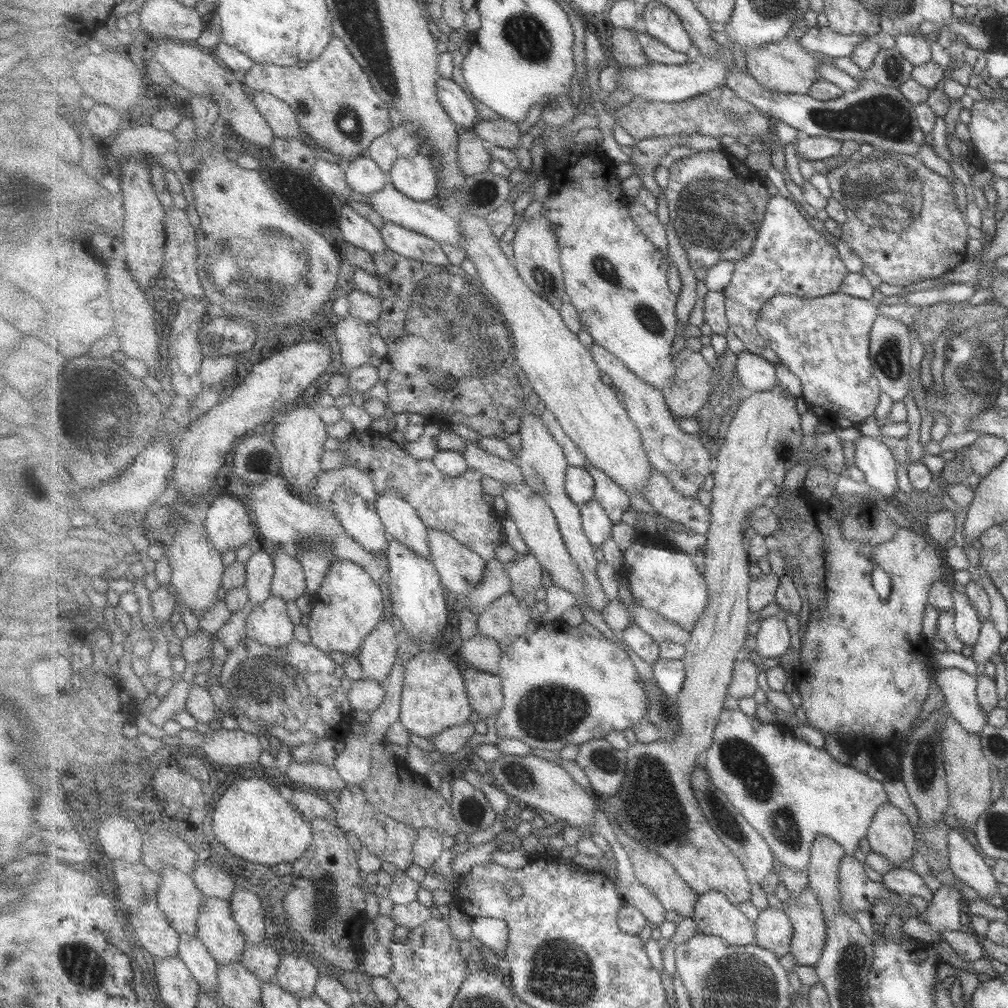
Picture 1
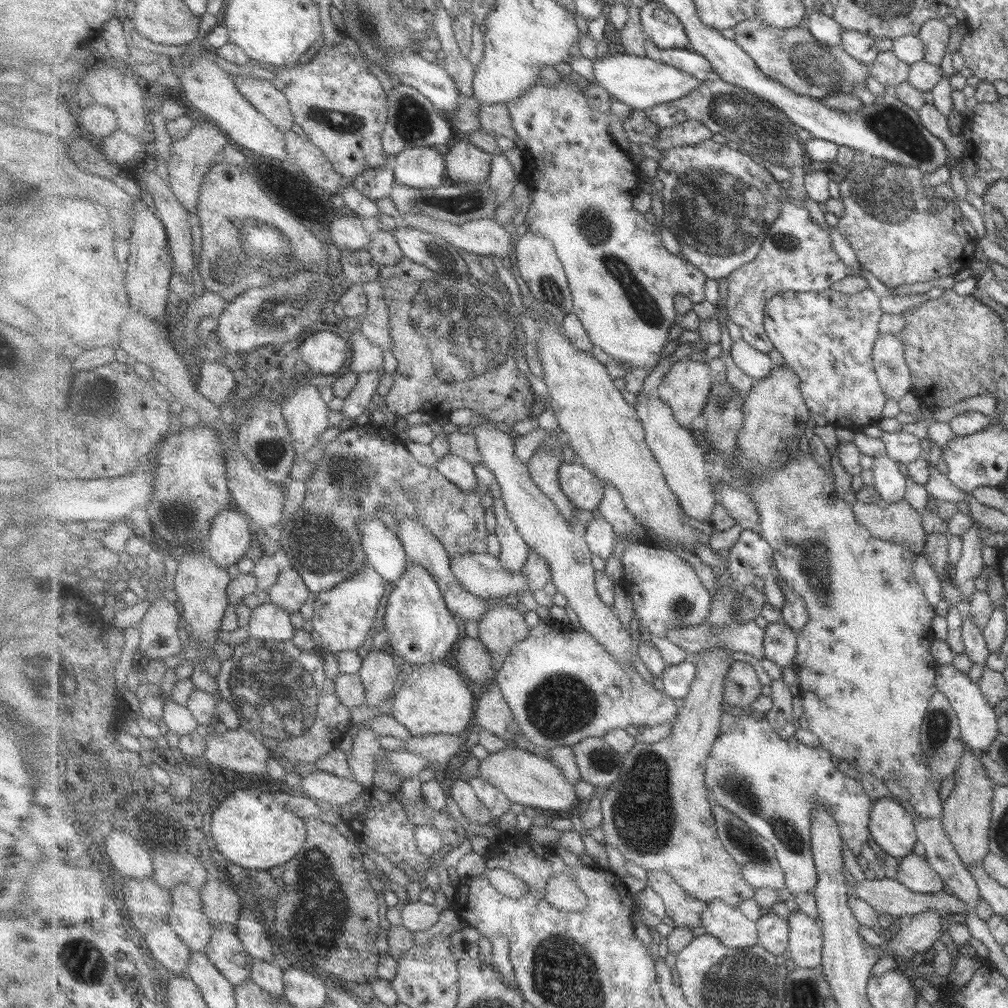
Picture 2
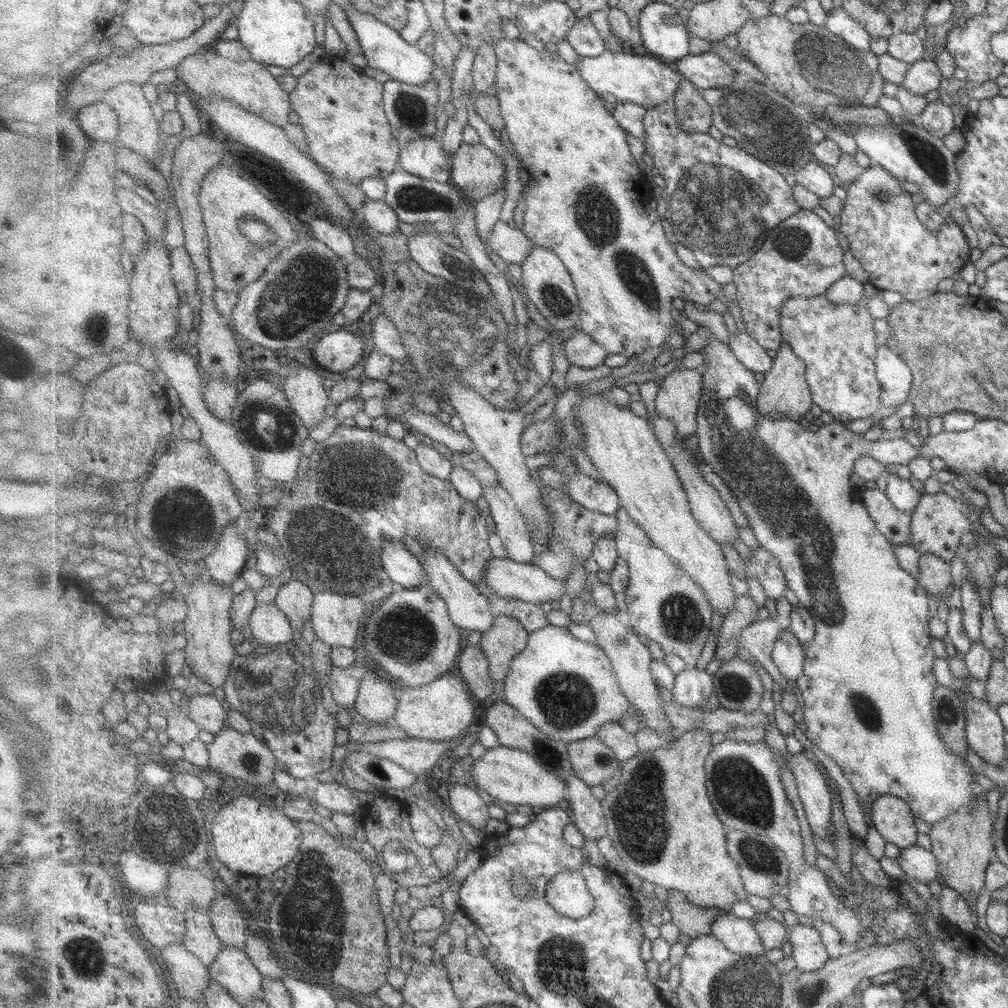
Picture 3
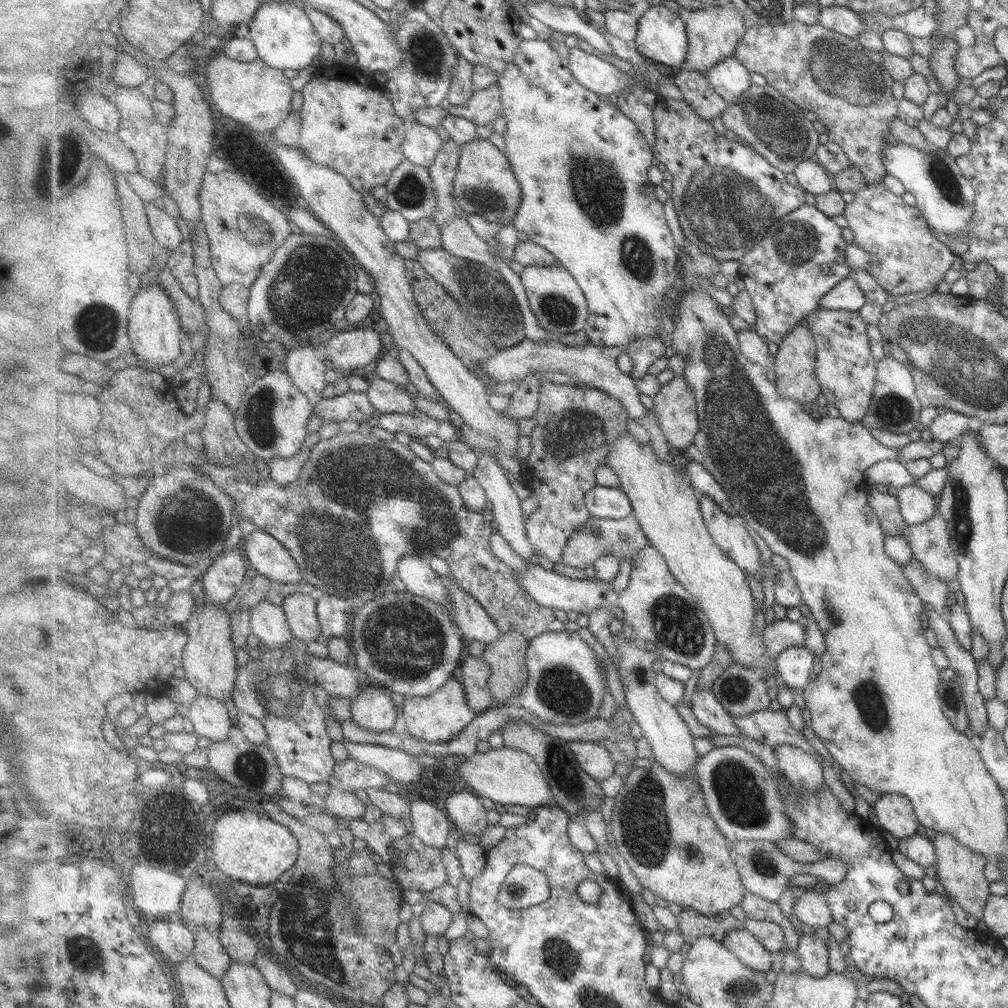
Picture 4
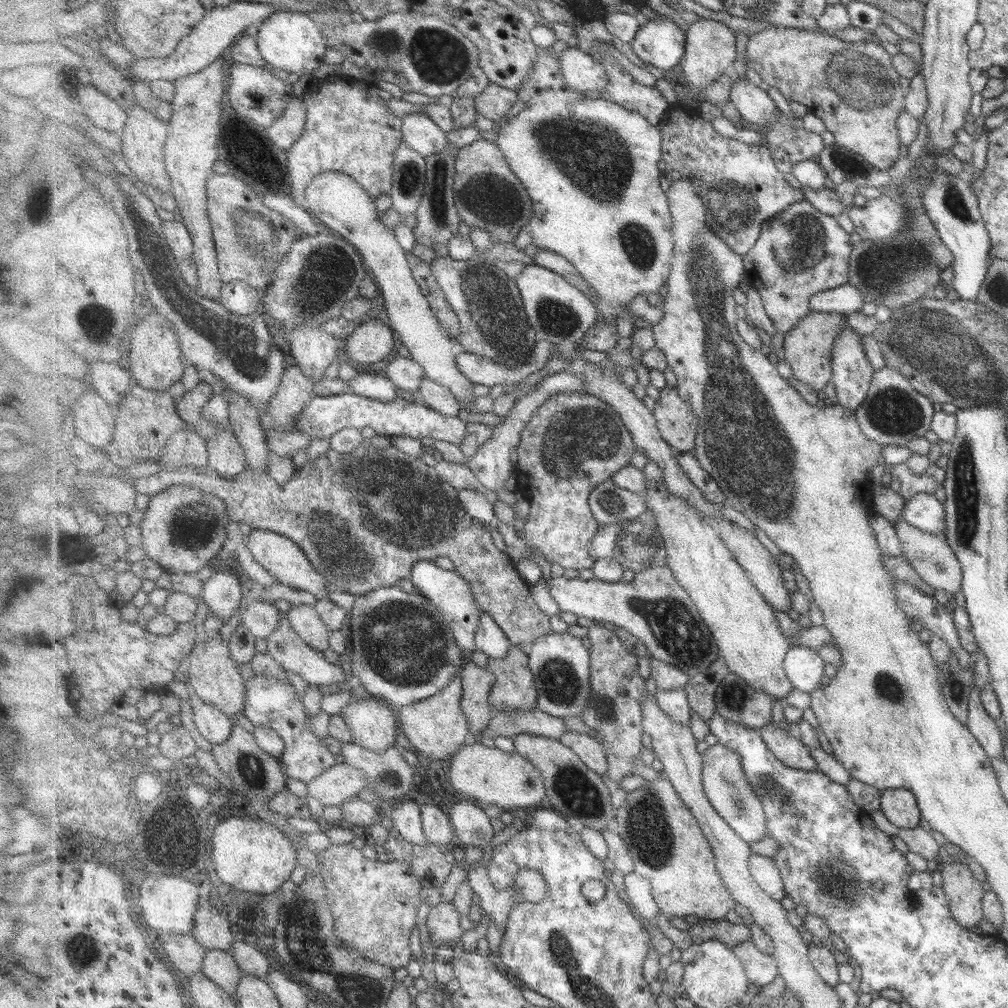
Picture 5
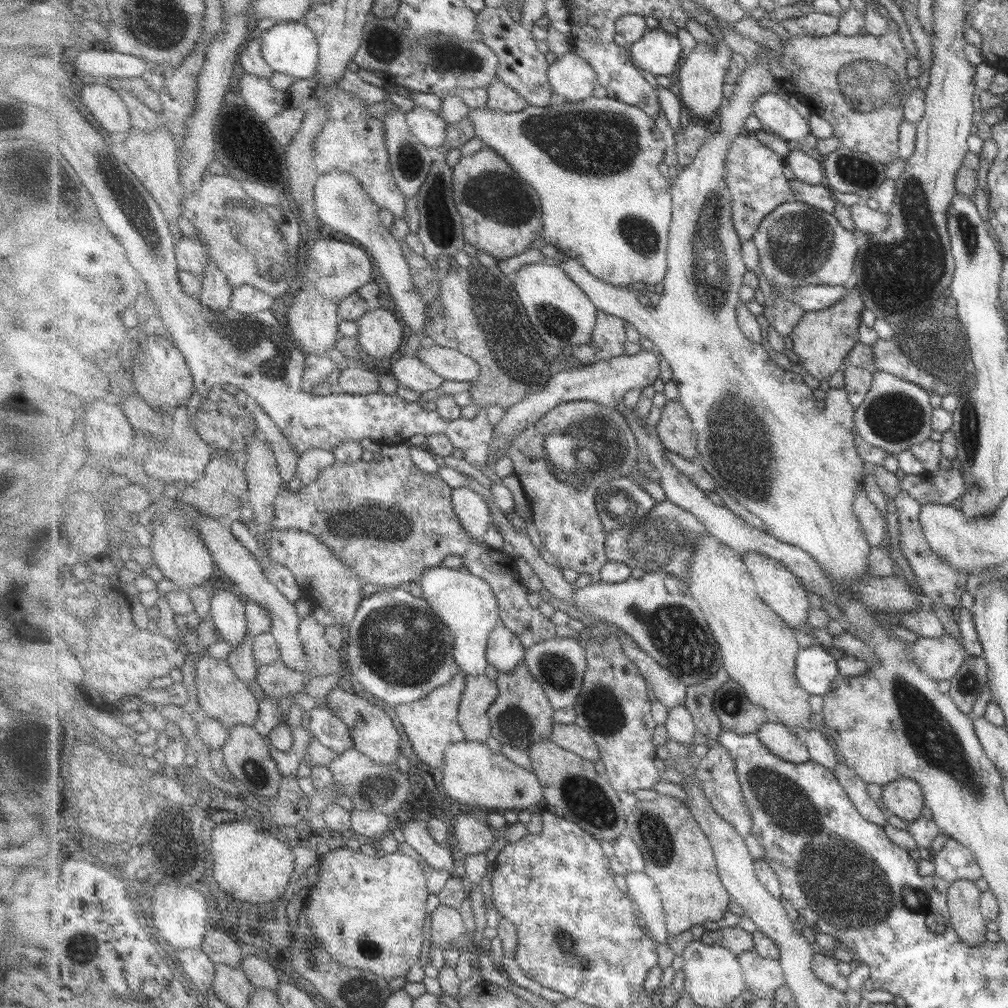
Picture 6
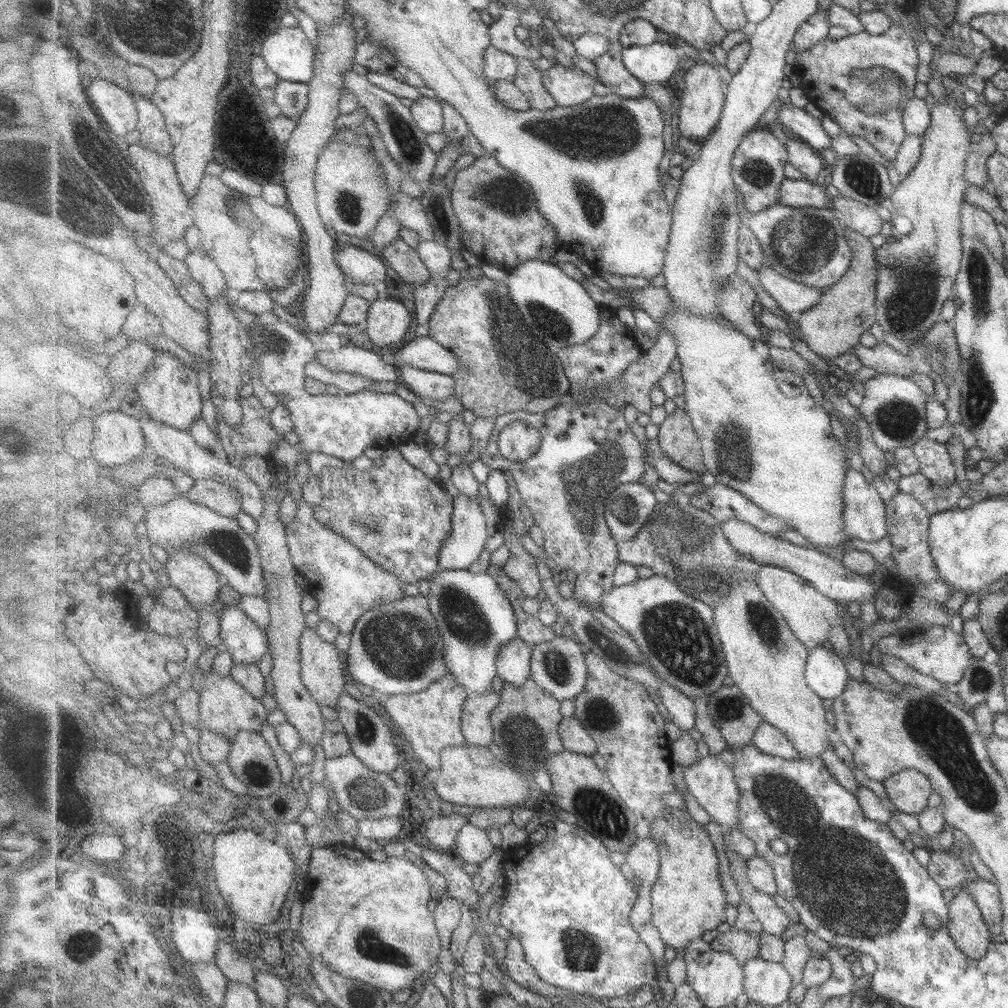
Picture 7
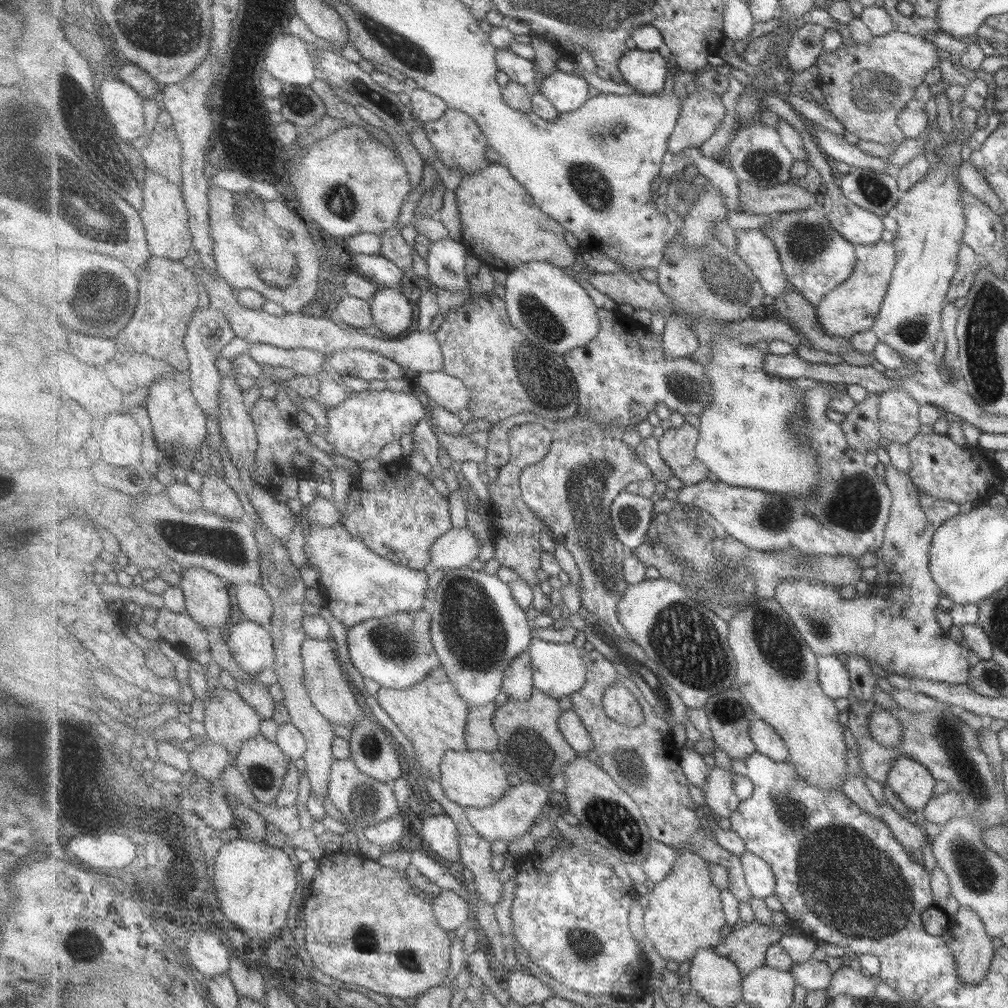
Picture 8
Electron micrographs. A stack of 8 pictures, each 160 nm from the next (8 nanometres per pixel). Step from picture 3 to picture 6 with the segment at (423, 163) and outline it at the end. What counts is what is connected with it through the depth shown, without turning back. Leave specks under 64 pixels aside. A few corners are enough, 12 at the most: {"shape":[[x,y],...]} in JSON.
{"shape":[[415,106],[407,124],[423,144],[441,153],[448,125],[442,116]]}

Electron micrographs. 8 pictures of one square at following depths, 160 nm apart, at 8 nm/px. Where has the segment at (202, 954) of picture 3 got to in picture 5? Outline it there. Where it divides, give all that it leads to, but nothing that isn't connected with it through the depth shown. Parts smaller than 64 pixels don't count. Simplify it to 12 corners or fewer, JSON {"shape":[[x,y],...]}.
{"shape":[[207,950],[202,972],[234,998],[245,975],[232,953]]}

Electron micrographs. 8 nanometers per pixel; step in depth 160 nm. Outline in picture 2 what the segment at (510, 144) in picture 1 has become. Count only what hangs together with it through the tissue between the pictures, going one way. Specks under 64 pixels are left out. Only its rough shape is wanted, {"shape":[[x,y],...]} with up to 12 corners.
{"shape":[[506,104],[477,105],[483,132],[515,141]]}

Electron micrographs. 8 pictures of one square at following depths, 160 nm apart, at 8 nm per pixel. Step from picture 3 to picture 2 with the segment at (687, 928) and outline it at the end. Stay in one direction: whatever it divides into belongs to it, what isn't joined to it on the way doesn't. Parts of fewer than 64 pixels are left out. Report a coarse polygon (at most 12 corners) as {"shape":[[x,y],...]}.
{"shape":[[646,872],[647,884],[663,897],[675,928],[700,932],[708,903],[671,875]]}

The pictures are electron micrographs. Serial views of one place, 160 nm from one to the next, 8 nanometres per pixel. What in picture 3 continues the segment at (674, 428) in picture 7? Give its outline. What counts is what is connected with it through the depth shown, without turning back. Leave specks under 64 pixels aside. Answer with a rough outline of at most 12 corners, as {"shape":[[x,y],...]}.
{"shape":[[701,370],[662,379],[655,411],[686,439],[698,431]]}

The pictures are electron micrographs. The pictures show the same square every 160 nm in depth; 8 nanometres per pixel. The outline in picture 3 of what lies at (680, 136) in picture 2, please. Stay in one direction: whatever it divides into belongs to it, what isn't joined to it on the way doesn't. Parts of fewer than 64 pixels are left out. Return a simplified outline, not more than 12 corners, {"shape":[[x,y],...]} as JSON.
{"shape":[[682,76],[674,94],[677,122],[687,132],[709,132],[713,107]]}

